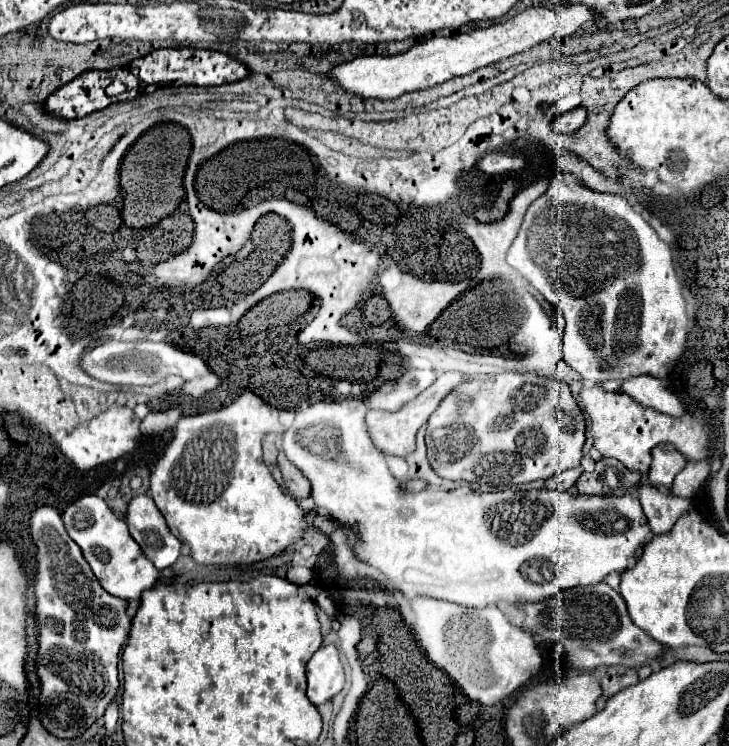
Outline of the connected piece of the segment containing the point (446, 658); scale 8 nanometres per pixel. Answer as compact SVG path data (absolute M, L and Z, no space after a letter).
M398 592L402 604L414 616L414 632L424 656L444 670L470 700L492 706L524 686L542 666L534 638L518 626L512 626L498 606L466 608L446 600L426 596L406 598Z

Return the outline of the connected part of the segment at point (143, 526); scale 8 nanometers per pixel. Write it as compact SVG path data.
M142 494L132 498L128 504L126 522L132 538L140 544L142 552L156 568L170 568L180 558L182 544L170 534L164 516L150 496Z

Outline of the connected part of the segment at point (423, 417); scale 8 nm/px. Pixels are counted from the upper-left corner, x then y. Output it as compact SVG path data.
M446 372L442 374L428 390L424 390L420 396L416 396L416 400L412 400L410 404L406 404L402 410L398 412L384 412L384 410L368 410L366 416L366 426L368 426L368 436L370 440L376 444L376 448L382 448L384 454L394 454L394 456L406 456L414 450L414 438L418 428L428 422L428 416L434 412L434 408L438 408L438 404L452 392L456 390L464 380L468 380L466 376L462 376L460 372Z

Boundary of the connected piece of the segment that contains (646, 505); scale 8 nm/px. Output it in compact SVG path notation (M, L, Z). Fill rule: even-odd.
M640 486L638 500L654 534L668 532L674 526L674 522L692 508L692 498L664 494L654 486Z

